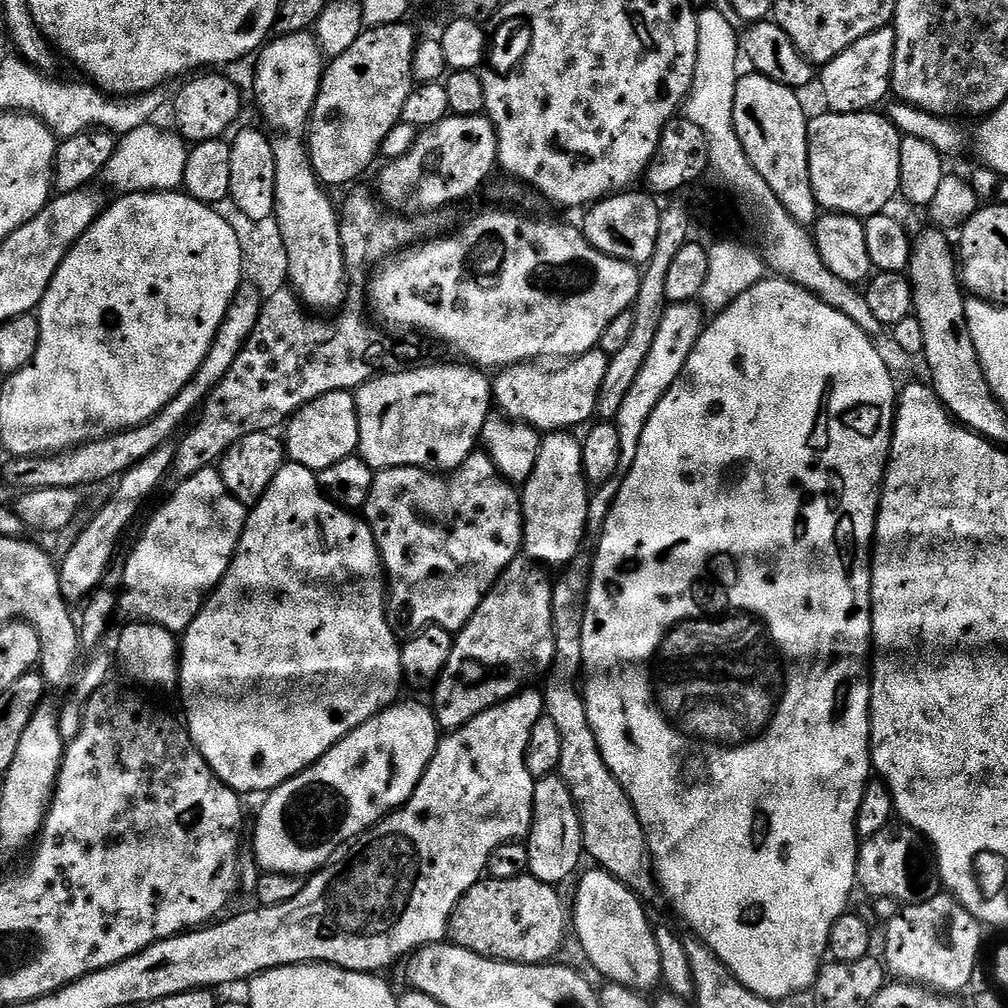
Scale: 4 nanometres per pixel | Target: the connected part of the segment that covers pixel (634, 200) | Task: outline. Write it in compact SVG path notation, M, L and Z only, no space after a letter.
M636 191L617 192L591 205L584 213L584 236L599 252L619 260L628 260L637 266L644 266L651 261L656 250L662 208L646 193Z

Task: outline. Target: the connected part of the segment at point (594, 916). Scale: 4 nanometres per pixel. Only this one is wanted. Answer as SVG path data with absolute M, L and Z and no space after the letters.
M593 867L593 872L588 872L580 880L580 897L574 904L574 932L580 935L580 944L588 955L588 960L601 972L605 981L623 984L641 994L648 994L651 988L659 989L662 984L662 962L659 958L658 942L655 941L653 932L654 924L648 921L644 908L640 905L637 893L628 885L623 884L618 878L614 878L603 868Z

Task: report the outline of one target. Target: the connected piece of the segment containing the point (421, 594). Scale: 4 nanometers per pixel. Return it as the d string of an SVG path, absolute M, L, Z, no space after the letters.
M477 450L468 458L468 463L463 468L455 469L452 476L447 480L447 475L437 474L427 467L422 468L385 468L377 471L372 478L372 489L370 498L364 503L362 509L363 519L371 528L376 547L380 549L380 559L383 571L392 579L392 600L400 607L406 623L412 630L423 630L429 626L444 628L448 632L456 634L461 628L465 628L468 619L478 610L478 606L484 601L485 596L491 588L495 588L497 580L504 571L521 555L524 547L524 509L522 507L522 496L519 491L496 468L496 463L487 451Z

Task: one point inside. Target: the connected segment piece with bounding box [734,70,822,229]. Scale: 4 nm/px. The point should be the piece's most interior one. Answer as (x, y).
(769, 119)

